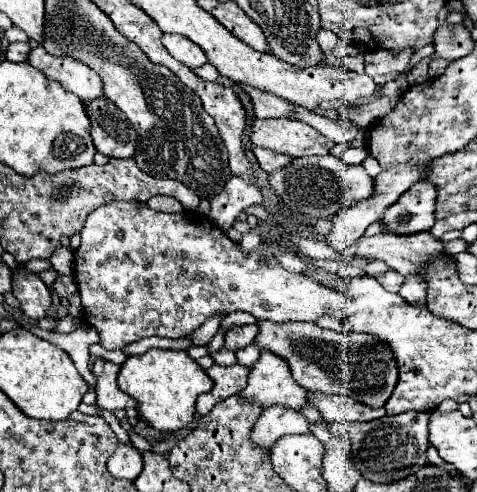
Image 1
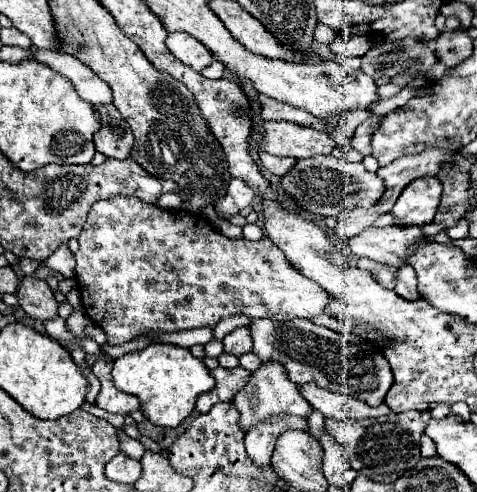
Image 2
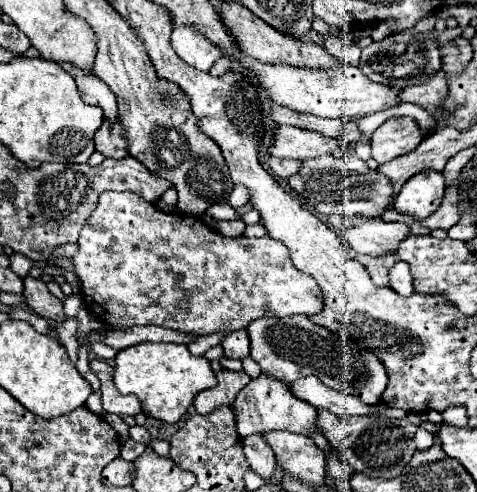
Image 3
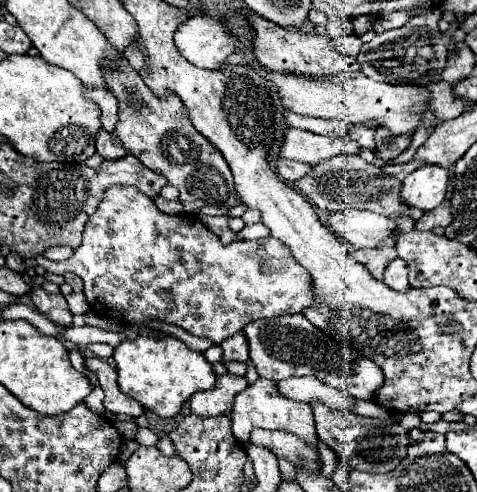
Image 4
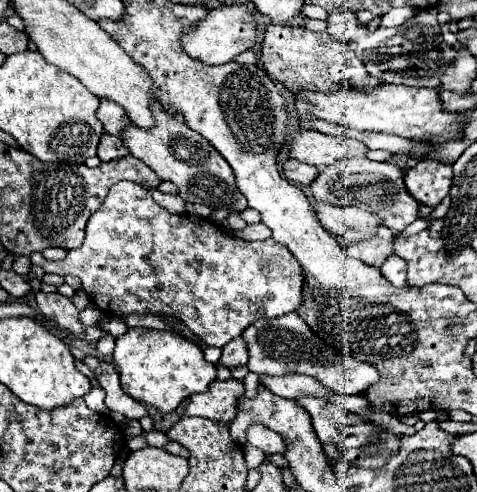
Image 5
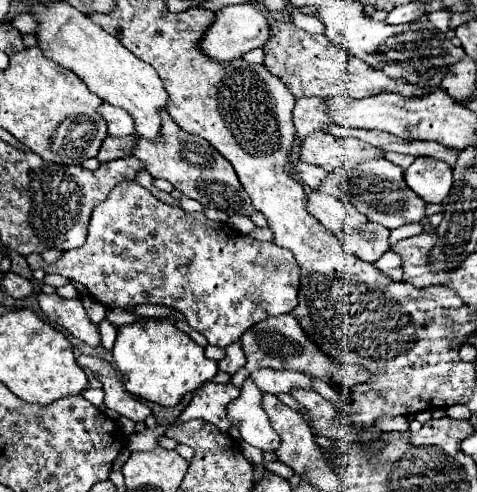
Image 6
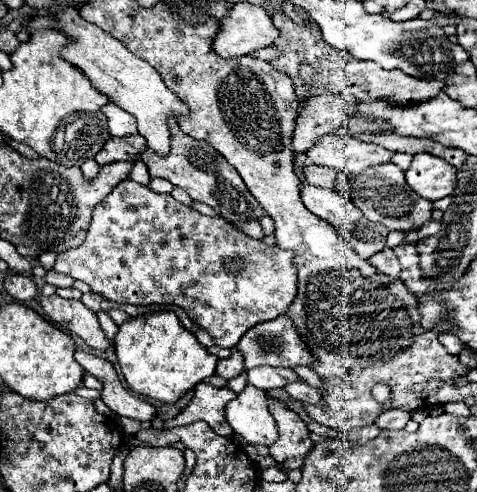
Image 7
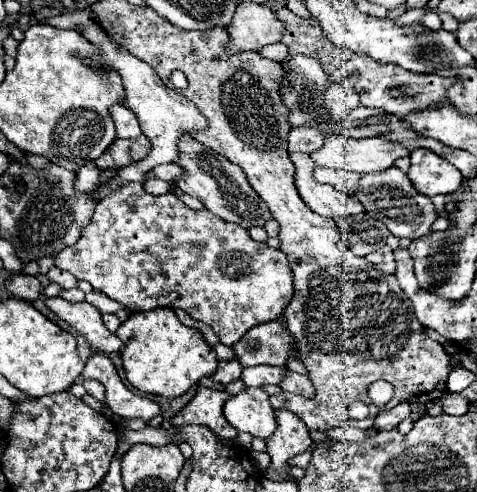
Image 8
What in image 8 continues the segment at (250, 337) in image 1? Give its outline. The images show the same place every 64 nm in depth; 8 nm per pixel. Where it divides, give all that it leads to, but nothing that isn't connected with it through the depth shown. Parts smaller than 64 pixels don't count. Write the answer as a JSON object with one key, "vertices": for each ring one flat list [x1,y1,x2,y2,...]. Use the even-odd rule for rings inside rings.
{"vertices":[[238,358,220,360,218,362,218,370,212,374,212,380,220,382,220,384,228,384,228,382,238,380,240,374,242,374,242,364,240,364]]}

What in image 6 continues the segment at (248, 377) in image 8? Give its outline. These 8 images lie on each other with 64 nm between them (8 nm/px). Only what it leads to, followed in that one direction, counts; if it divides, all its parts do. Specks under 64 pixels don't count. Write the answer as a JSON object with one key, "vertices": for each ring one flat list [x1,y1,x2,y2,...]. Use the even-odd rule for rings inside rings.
{"vertices":[[260,370,260,372,252,372,252,380,256,382,256,386,262,392,270,392,270,394,290,394,296,388,302,390,312,390,312,380,310,376,302,374,302,372,272,372,272,370]]}

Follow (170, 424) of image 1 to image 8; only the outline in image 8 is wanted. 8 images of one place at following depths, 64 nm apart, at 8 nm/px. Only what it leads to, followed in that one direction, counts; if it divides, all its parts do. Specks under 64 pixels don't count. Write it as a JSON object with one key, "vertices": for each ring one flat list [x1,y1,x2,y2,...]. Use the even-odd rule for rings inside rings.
{"vertices":[[170,308,130,314,130,318,120,324,116,336,124,342,120,356,126,380,144,394,164,398,182,396,200,378,212,376,218,366,216,352,212,352,212,348,202,340,202,334,184,326]]}

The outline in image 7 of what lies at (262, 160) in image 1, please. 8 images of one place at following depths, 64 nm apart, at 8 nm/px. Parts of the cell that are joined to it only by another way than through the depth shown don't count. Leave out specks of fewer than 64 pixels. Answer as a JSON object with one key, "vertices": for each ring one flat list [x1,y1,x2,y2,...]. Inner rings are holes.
{"vertices":[[306,166,304,168,304,178,308,184,312,186,320,186,320,188,332,188,334,180,336,180,336,170,332,168,322,168,322,166]]}

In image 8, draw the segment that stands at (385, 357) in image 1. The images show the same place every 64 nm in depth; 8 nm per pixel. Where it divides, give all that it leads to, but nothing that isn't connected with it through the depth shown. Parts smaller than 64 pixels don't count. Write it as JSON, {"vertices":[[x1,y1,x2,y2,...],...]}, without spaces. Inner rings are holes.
{"vertices":[[280,318,248,330,232,348,242,366,286,366,290,356,298,358,294,336]]}

